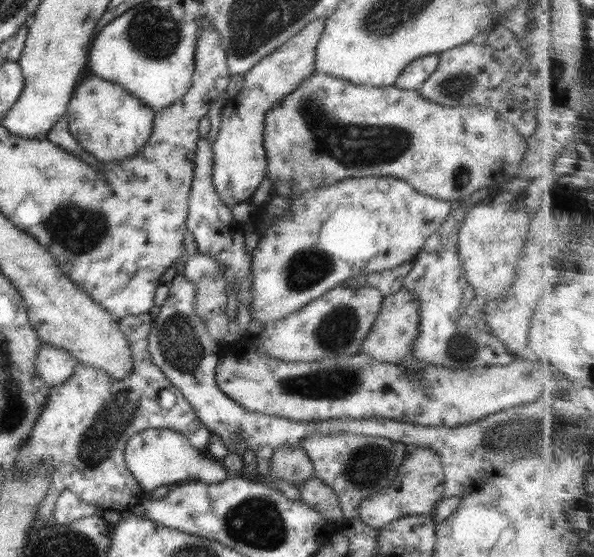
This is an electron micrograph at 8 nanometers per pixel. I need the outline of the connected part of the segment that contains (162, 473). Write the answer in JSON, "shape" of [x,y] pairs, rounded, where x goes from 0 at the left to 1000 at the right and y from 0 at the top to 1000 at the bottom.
{"shape":[[[251,768],[241,774],[236,774],[234,777],[229,777],[227,781],[222,781],[217,786],[217,792],[214,794],[214,799],[210,801],[209,806],[209,822],[212,828],[212,837],[215,838],[215,844],[222,849],[222,855],[234,865],[236,874],[241,878],[241,885],[251,885],[253,882],[263,880],[266,874],[271,873],[296,873],[301,871],[303,867],[313,867],[315,864],[335,864],[335,865],[342,865],[342,867],[369,867],[370,864],[375,864],[379,858],[386,856],[386,855],[394,855],[396,851],[404,851],[406,855],[416,855],[419,860],[423,862],[441,862],[441,853],[438,853],[434,847],[431,847],[431,853],[426,851],[423,855],[418,853],[411,853],[407,849],[407,846],[404,849],[387,849],[379,838],[375,829],[369,829],[367,826],[359,828],[355,824],[345,822],[345,819],[342,819],[338,815],[338,810],[335,810],[333,806],[328,806],[320,795],[318,790],[315,788],[315,785],[311,785],[311,781],[308,781],[306,777],[291,774],[291,772],[283,772],[278,768]]]}

